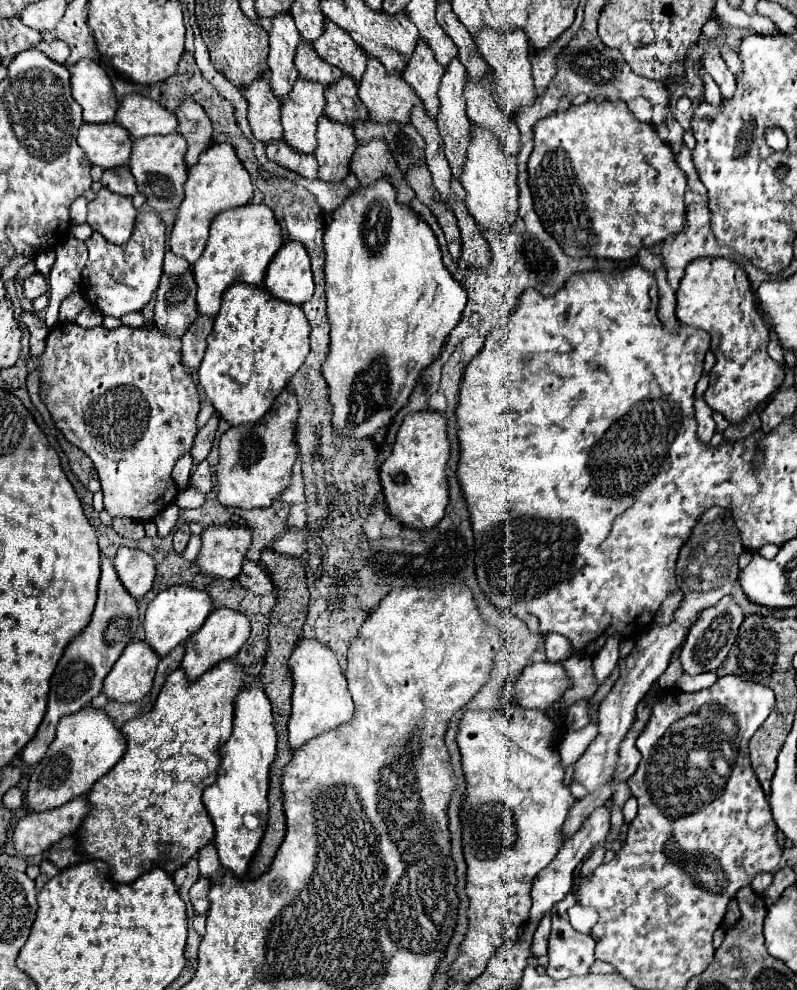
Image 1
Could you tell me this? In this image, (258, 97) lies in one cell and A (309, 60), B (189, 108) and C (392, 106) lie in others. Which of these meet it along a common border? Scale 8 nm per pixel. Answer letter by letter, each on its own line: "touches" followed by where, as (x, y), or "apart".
A: apart
B: apart
C: apart

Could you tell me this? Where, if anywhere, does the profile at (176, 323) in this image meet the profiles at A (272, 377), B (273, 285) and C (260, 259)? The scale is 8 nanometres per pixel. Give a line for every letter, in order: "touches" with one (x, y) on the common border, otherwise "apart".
A: apart
B: apart
C: touches (197, 289)

